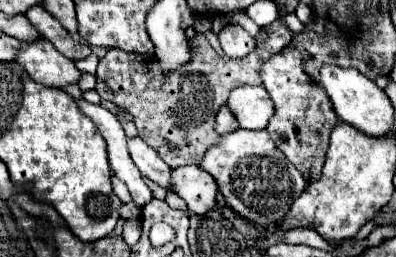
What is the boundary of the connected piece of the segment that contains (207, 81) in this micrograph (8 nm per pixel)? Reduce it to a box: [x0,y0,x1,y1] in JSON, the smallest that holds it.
[96,19,292,167]

